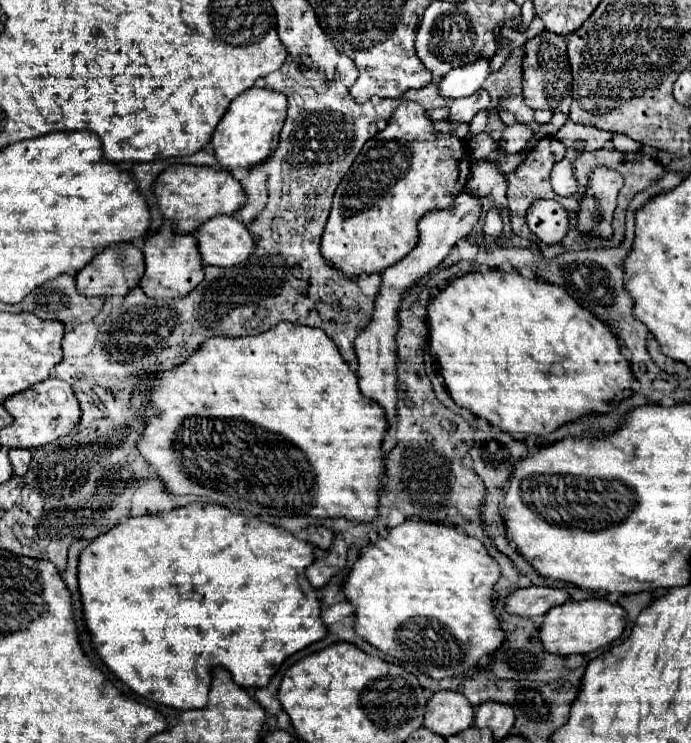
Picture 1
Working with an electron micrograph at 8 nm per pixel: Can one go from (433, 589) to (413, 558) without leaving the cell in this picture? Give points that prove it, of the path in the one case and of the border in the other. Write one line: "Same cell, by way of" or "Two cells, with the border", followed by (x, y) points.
Same cell, by way of (427, 584)

